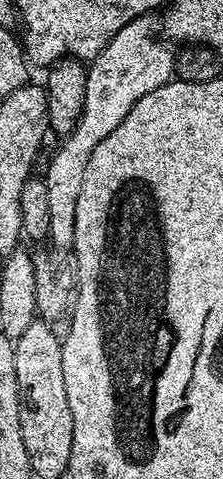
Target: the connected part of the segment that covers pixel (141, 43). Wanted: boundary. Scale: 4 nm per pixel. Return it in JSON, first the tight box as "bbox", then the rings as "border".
{"bbox":[42,16,176,251],"border":[[[140,16],[120,29],[115,37],[87,64],[86,105],[82,105],[82,117],[71,133],[63,136],[60,148],[52,155],[48,169],[42,173],[49,189],[51,246],[58,251],[66,251],[74,241],[74,213],[78,213],[78,197],[82,190],[82,180],[86,174],[86,161],[90,153],[122,125],[126,113],[162,85],[172,82],[176,74],[176,56],[173,48],[163,38],[156,39],[151,16]]]}

